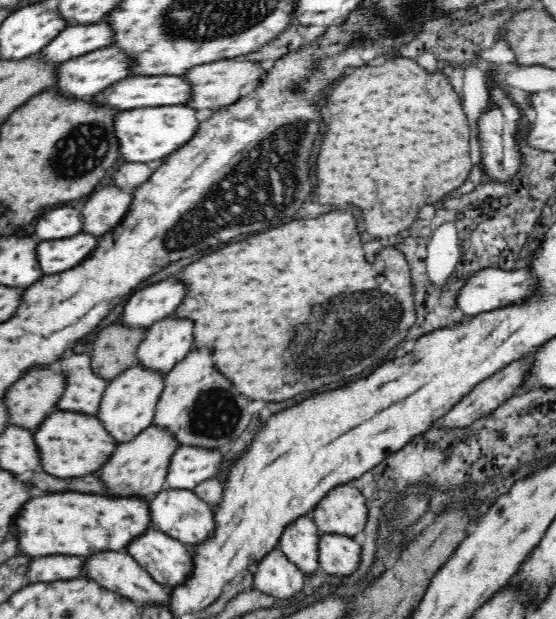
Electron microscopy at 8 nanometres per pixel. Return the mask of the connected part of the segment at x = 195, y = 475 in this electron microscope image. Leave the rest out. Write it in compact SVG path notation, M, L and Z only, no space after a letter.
M180 446L170 462L166 482L170 489L192 491L198 484L216 478L224 454L218 449Z

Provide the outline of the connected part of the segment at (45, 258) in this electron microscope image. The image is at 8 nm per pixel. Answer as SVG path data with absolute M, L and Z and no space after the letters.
M78 233L62 240L38 243L37 259L44 275L54 275L78 266L96 247L93 234Z

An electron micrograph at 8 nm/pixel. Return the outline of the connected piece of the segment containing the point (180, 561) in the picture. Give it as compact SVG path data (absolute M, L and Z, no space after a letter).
M147 528L134 544L128 544L130 556L138 560L158 584L169 584L171 588L182 584L194 572L194 558L191 546Z

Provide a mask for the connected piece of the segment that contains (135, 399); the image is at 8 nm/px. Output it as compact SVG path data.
M136 364L124 370L106 385L96 416L102 420L104 428L112 434L116 442L120 444L131 442L153 424L153 416L164 388L164 380L164 374L158 374L157 370L146 370Z

